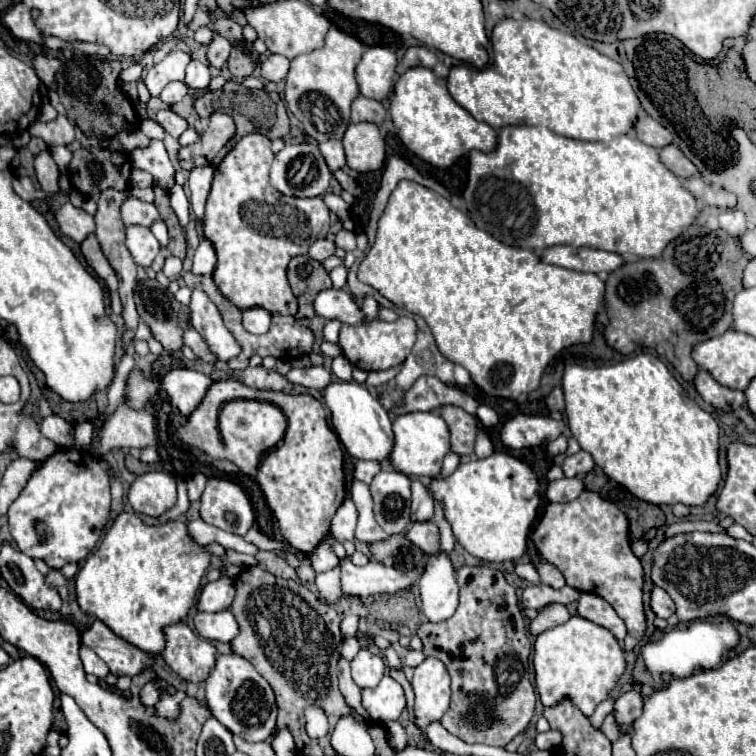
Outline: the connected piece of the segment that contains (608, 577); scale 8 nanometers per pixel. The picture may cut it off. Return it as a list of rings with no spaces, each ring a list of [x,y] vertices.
[[[583,490],[581,498],[567,504],[549,504],[537,528],[529,536],[535,554],[555,564],[567,584],[579,592],[605,598],[627,624],[625,650],[633,650],[645,636],[647,616],[643,610],[643,566],[631,550],[629,522],[617,506],[599,494]]]

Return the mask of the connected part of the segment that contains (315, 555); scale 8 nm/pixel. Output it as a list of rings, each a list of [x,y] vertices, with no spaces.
[[[327,534],[327,536],[321,540],[321,544],[309,554],[311,566],[313,566],[315,572],[331,570],[331,568],[335,568],[335,566],[339,564],[339,558],[337,558],[335,552],[333,552],[333,546],[335,546],[335,544],[337,544],[337,540],[335,540],[331,534]]]

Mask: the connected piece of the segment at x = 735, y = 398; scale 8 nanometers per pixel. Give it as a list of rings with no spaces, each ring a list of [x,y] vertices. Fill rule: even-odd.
[[[699,370],[697,378],[693,380],[693,386],[703,396],[703,400],[715,408],[731,410],[745,404],[745,394],[741,390],[731,390],[721,386],[707,370]]]

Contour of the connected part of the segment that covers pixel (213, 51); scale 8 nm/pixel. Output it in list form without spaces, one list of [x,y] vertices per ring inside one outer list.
[[[217,34],[217,36],[213,38],[213,42],[209,44],[207,60],[209,60],[209,64],[211,64],[211,66],[221,68],[221,66],[227,62],[229,52],[231,52],[231,42],[229,42],[227,38],[223,38],[223,36],[219,36],[219,34]]]

